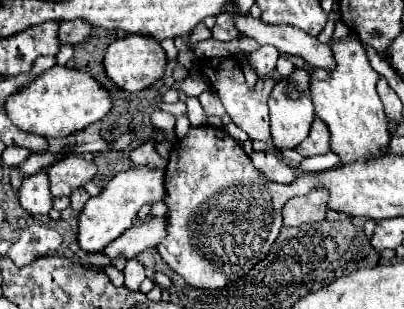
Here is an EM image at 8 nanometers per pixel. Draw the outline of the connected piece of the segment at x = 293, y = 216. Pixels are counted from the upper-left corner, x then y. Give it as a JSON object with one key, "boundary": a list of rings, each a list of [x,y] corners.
{"boundary":[[[314,188],[306,196],[292,198],[284,206],[284,226],[300,226],[304,222],[322,222],[328,212],[328,192]]]}

